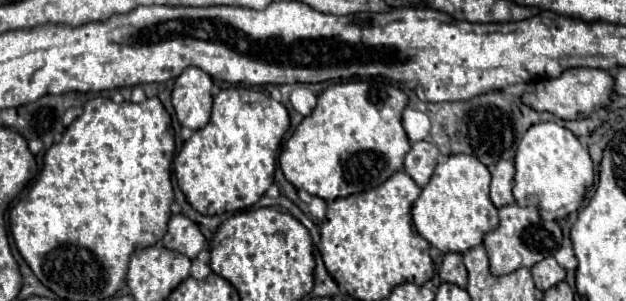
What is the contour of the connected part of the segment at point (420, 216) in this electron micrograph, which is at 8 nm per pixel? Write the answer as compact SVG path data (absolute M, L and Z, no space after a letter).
M452 154L438 162L430 182L412 206L412 220L422 238L440 252L466 252L482 244L482 236L498 226L498 210L488 196L490 172L468 154Z

